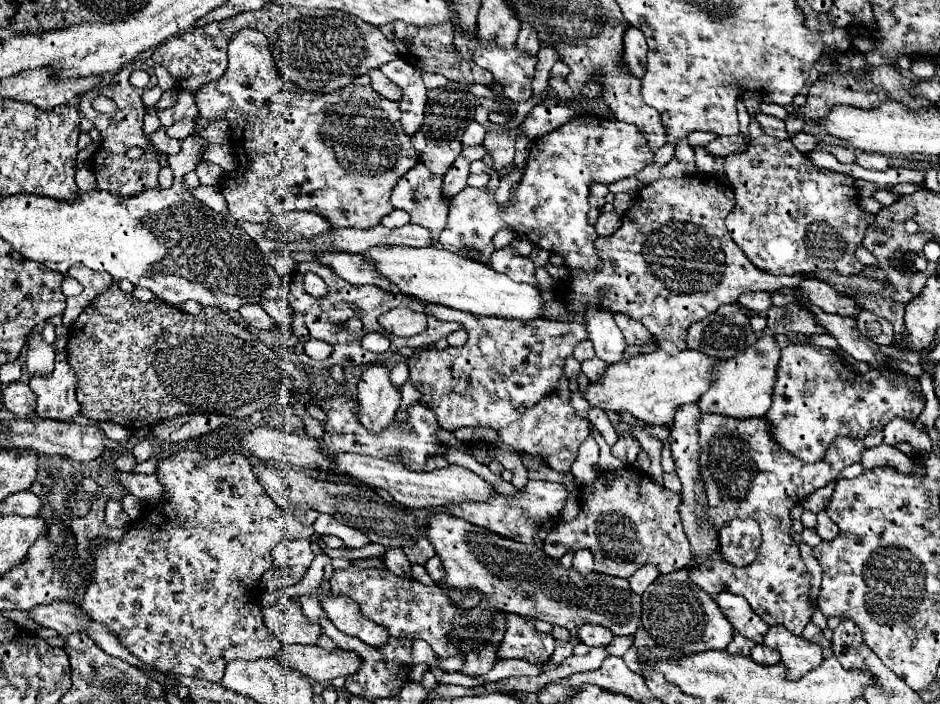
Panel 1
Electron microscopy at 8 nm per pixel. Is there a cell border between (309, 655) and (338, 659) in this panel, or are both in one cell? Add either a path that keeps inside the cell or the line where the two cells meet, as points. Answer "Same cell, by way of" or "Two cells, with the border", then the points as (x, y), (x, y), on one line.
Same cell, by way of (310, 657)

